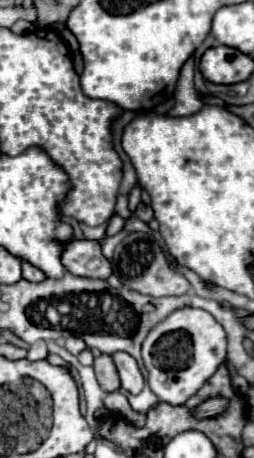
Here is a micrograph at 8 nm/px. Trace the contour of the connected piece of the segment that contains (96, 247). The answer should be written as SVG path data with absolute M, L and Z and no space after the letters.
M73 241L61 259L67 271L79 277L107 279L111 275L111 263L101 253L101 241Z

